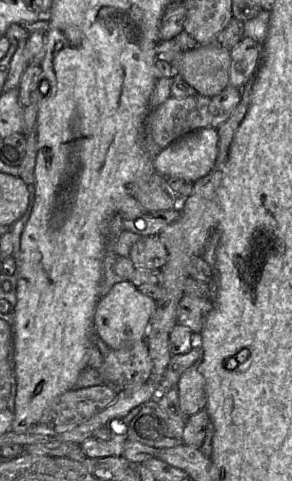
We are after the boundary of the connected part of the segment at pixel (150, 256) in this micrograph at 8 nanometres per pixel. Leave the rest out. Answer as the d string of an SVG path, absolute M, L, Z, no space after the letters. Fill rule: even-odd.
M159 235L140 236L132 246L129 257L135 269L162 269L167 251Z

